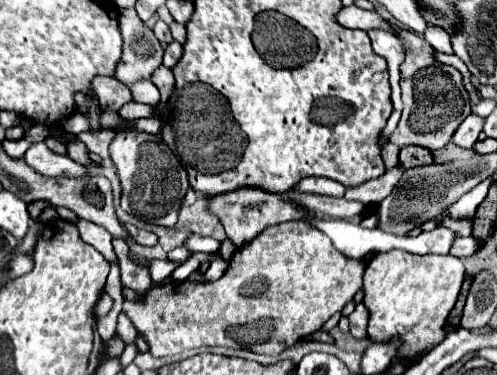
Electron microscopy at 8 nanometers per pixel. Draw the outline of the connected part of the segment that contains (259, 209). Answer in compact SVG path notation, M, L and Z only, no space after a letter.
M241 187L235 191L223 193L223 195L207 197L207 209L219 217L219 221L225 227L227 237L237 247L241 247L247 241L251 241L253 237L257 237L257 233L261 233L265 227L279 225L279 223L293 221L293 219L301 219L301 213L303 213L303 209L297 209L297 205L293 205L291 201L285 201L285 197L261 191L261 189L253 189L253 187Z

